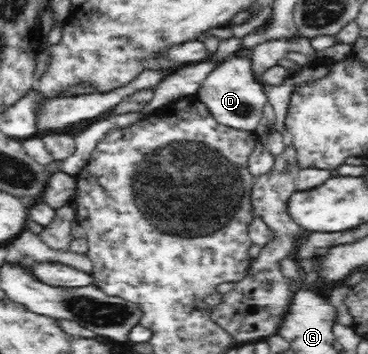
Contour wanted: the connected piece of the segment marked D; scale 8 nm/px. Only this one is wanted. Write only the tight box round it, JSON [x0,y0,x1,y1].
[196,56,268,131]

